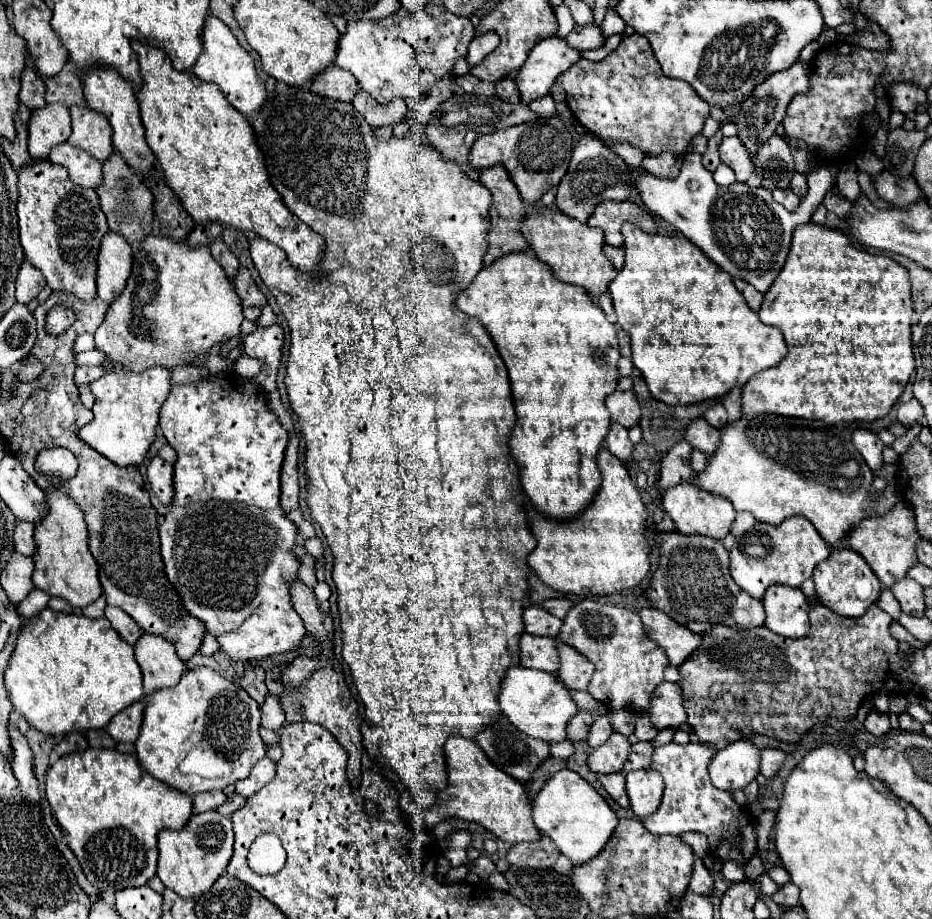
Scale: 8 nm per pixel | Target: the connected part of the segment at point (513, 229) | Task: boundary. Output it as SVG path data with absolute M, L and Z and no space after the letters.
M495 164L495 166L489 166L485 170L481 170L481 178L479 178L493 194L493 202L491 202L491 208L489 208L489 218L491 218L491 230L487 234L487 242L489 242L489 248L487 248L487 254L485 254L485 266L489 266L491 262L495 262L497 258L509 254L509 252L517 252L517 250L527 250L527 240L523 238L521 230L519 230L519 222L521 218L527 214L527 204L521 200L519 196L519 190L515 188L513 180L509 178L507 170L503 164Z

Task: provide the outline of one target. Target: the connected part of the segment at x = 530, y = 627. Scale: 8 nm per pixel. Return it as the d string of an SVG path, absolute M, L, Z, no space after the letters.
M541 606L525 608L523 622L525 622L525 632L535 636L551 636L551 638L559 634L559 628L563 624L557 616L545 612Z

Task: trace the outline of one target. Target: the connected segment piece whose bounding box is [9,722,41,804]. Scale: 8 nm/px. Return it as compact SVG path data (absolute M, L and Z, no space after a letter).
M13 722L9 724L9 734L11 734L11 746L13 746L13 762L11 762L11 768L13 768L13 774L21 786L21 792L23 796L37 804L37 800L41 798L39 796L39 784L37 784L37 778L33 774L33 754L31 754L31 748L25 740L23 734L19 734L13 726Z

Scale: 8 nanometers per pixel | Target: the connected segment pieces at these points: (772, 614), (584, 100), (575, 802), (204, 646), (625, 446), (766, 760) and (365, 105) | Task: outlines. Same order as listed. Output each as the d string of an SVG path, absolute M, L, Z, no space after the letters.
M773 584L767 588L763 606L767 612L765 626L785 638L801 638L807 634L807 600L799 588Z
M641 34L625 36L619 48L601 62L581 58L581 64L575 64L563 72L557 78L557 84L567 90L567 106L571 108L577 122L581 122L589 132L607 142L627 142L649 156L659 156L661 152L683 156L689 150L691 140L701 134L703 122L709 118L709 104L683 80L667 78L663 74L649 40L645 40Z
M569 768L555 772L531 804L535 826L543 834L547 834L557 844L561 854L565 854L573 864L583 864L597 856L597 852L601 852L601 846L605 846L605 842L613 834L613 828L619 822L615 812L597 794L597 790Z
M207 634L207 636L203 638L203 642L201 642L201 648L199 648L199 652L201 652L203 656L213 656L217 650L219 650L219 644L217 644L217 640L215 640L211 634Z
M613 422L613 424L611 424L611 430L609 430L607 438L605 438L605 446L607 446L609 452L613 452L619 460L623 460L623 462L631 460L633 444L631 444L631 440L629 440L629 436L627 436L627 428L625 428L625 426Z
M763 748L761 750L761 774L765 778L771 778L783 766L783 760L785 760L785 752L777 748Z
M359 90L353 98L353 106L365 116L367 124L371 124L373 128L379 128L379 126L387 126L387 124L397 124L403 120L407 108L405 108L405 100L403 98L397 98L397 100L391 100L389 104L377 104L369 92L363 92Z

